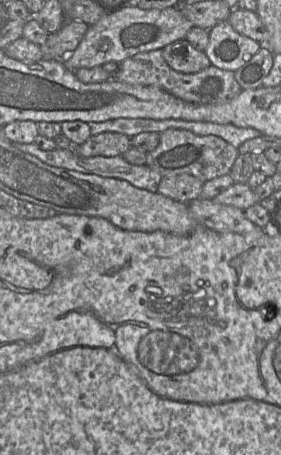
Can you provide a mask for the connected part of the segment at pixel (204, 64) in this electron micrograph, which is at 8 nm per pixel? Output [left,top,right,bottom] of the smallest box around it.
[161,40,211,73]

